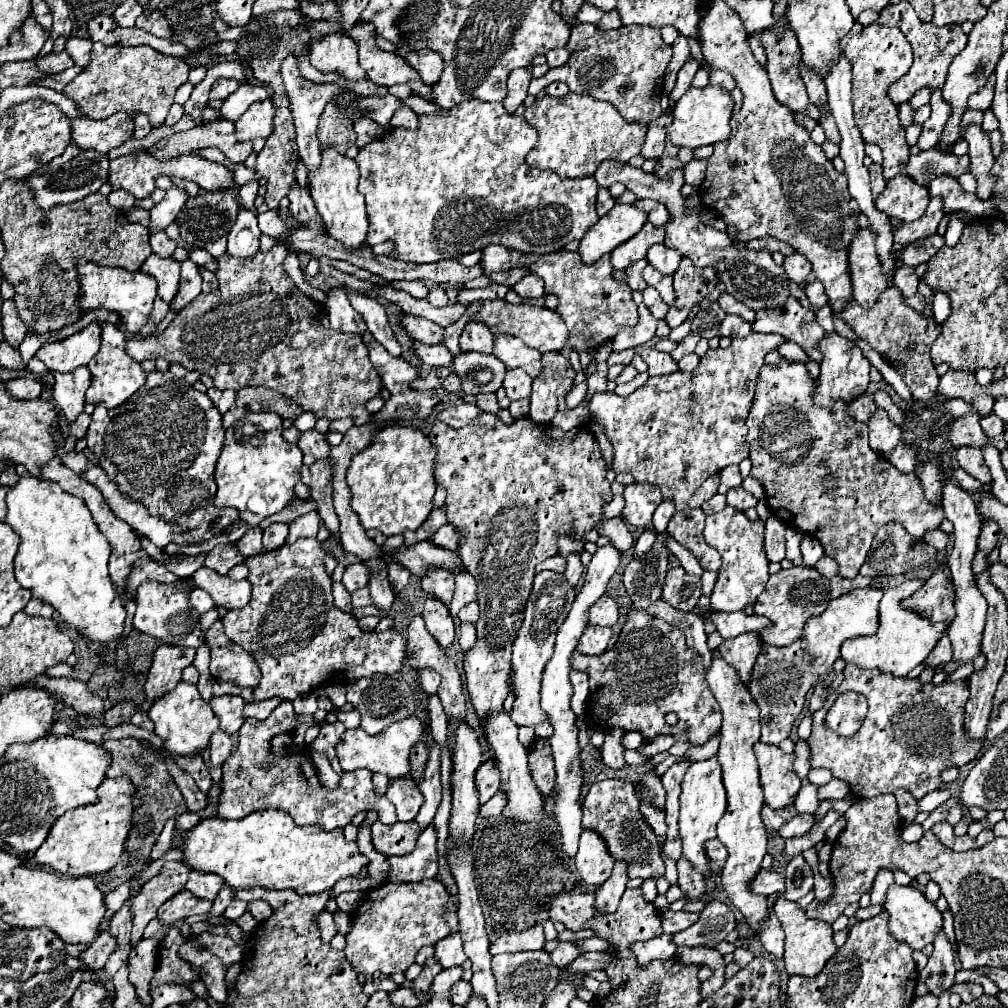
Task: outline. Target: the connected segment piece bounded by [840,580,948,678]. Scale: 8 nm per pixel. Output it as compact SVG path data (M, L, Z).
M908 580L908 582L900 584L898 588L886 590L882 600L880 600L880 628L878 628L878 634L868 636L868 638L860 636L860 638L846 640L840 648L840 658L846 664L856 664L862 670L878 668L880 672L892 674L896 678L908 676L908 672L912 668L922 664L922 660L932 652L932 648L940 640L940 636L948 630L948 624L944 624L944 622L930 624L926 618L918 616L912 610L904 610L900 606L900 600L914 594L922 584L924 584L924 580Z

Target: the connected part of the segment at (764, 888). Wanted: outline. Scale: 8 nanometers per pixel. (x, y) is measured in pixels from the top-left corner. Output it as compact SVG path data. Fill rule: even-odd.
M760 870L756 876L756 882L752 882L752 892L772 896L784 892L784 876L776 874L774 870Z

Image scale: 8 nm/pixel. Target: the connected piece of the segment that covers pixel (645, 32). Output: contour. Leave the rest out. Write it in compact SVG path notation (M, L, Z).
M622 26L618 30L602 32L600 38L588 38L580 42L570 60L540 78L540 86L546 88L552 80L568 84L576 94L590 94L596 100L606 100L618 108L618 112L630 122L652 122L662 114L660 98L666 66L672 58L672 46L664 44L660 28L652 26Z

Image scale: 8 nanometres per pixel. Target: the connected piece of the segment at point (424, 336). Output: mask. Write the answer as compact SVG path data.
M402 316L400 318L402 324L406 326L408 330L408 336L412 336L414 340L422 342L422 344L430 344L430 346L436 346L436 344L442 344L444 342L444 332L446 328L442 328L440 324L436 322L430 322L426 318L418 318L418 316Z

